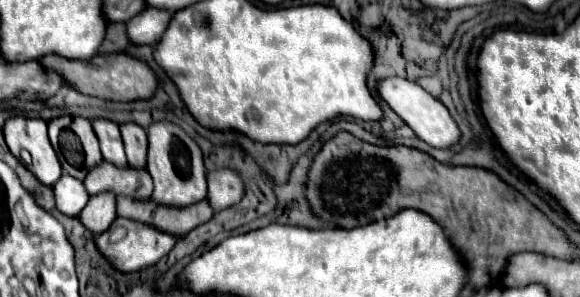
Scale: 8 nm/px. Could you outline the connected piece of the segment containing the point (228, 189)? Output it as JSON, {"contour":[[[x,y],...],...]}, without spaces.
{"contour":[[[230,169],[214,171],[214,173],[208,173],[206,179],[208,179],[206,199],[214,213],[236,205],[244,195],[244,185],[236,171],[230,171]]]}

